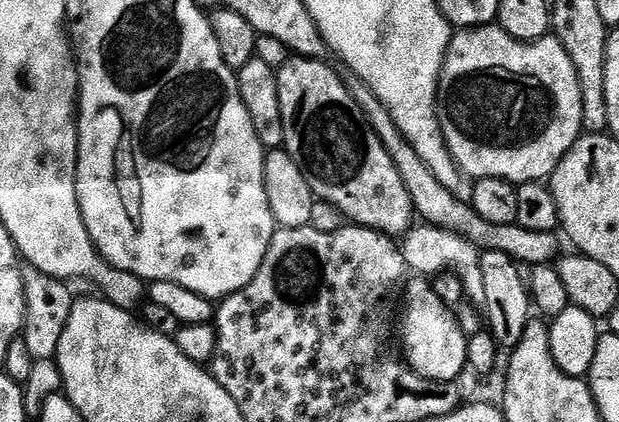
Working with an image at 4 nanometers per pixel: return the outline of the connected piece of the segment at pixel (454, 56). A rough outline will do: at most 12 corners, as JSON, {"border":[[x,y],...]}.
{"border":[[454,32],[437,125],[466,178],[544,182],[582,136],[557,38]]}

